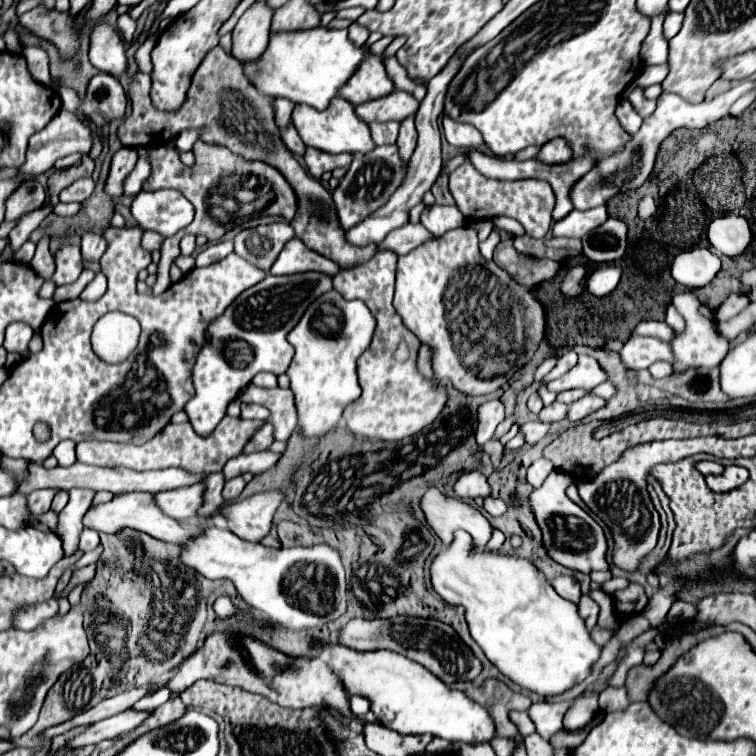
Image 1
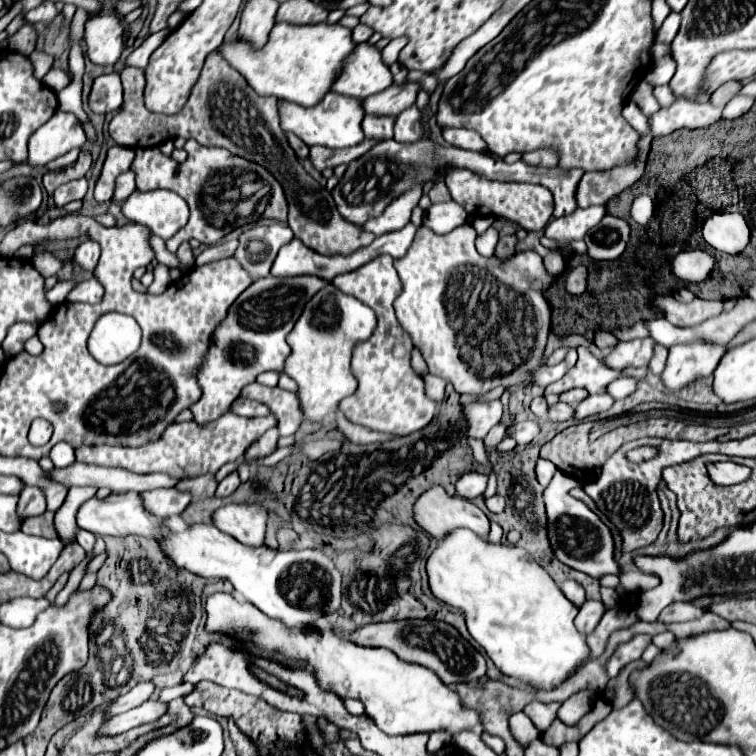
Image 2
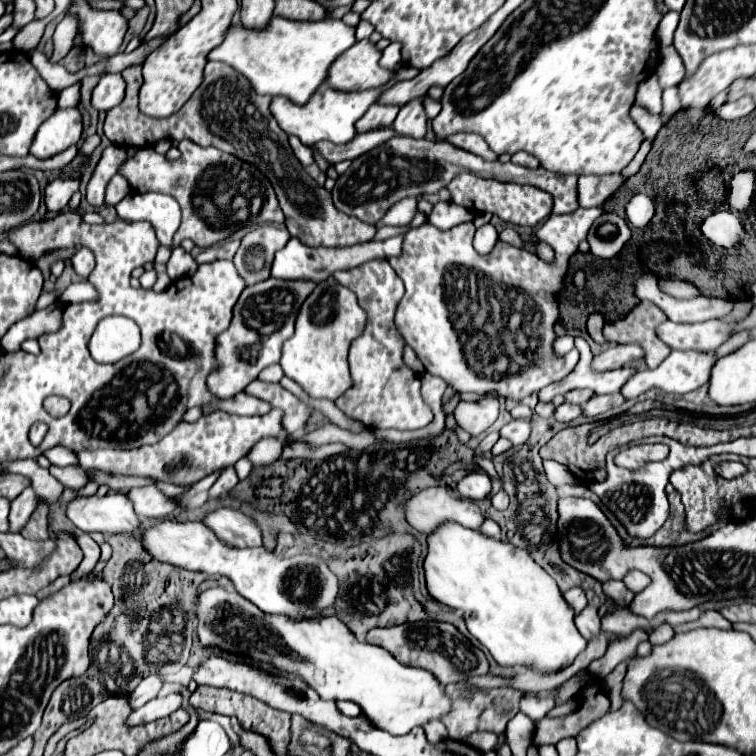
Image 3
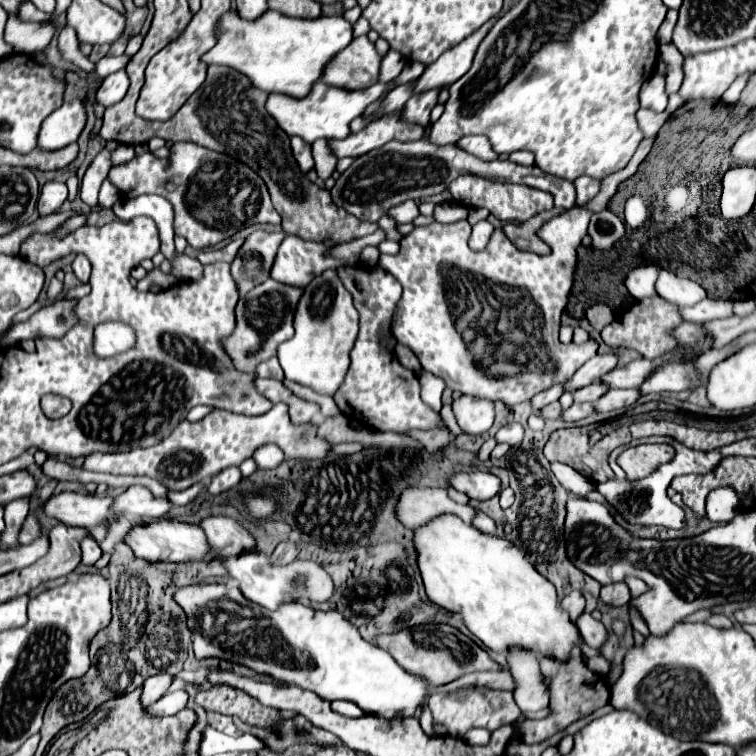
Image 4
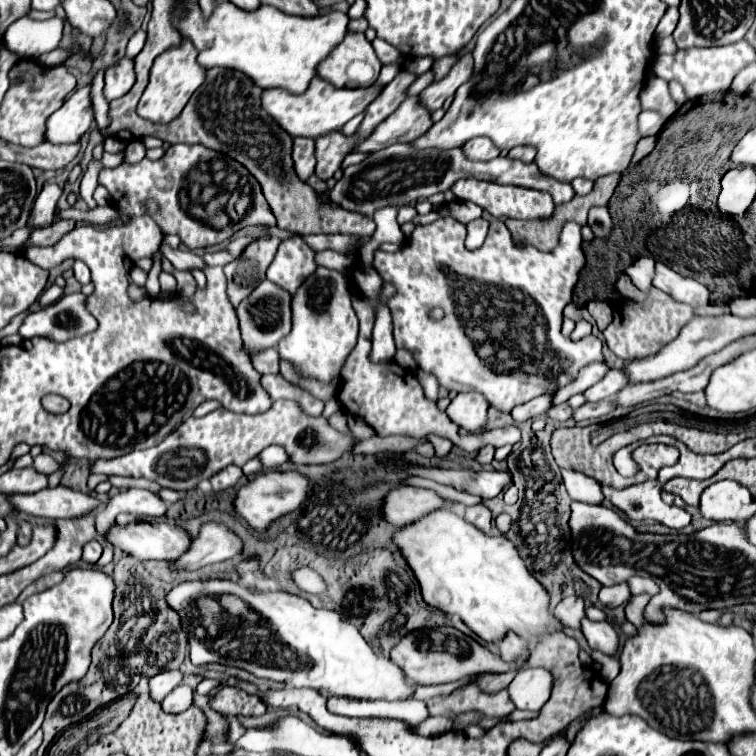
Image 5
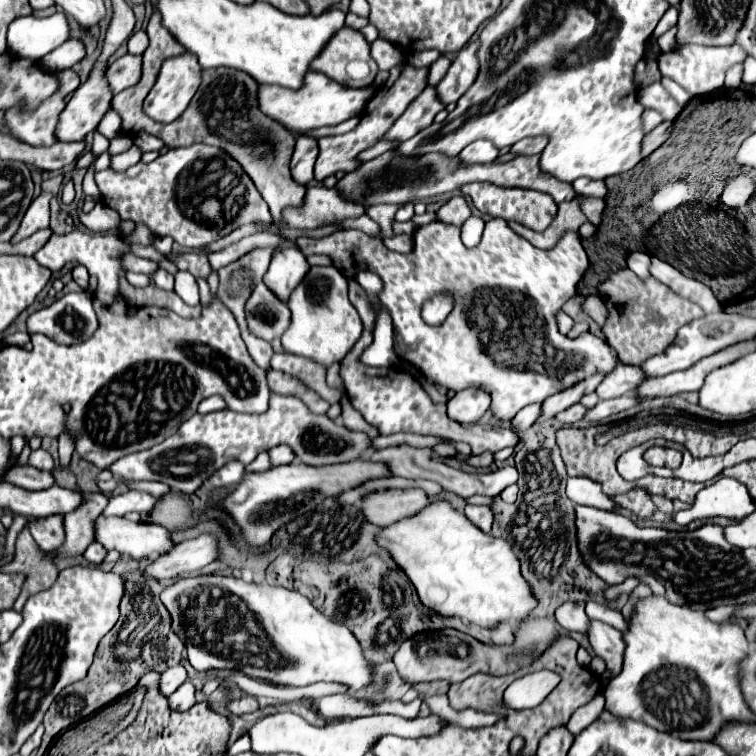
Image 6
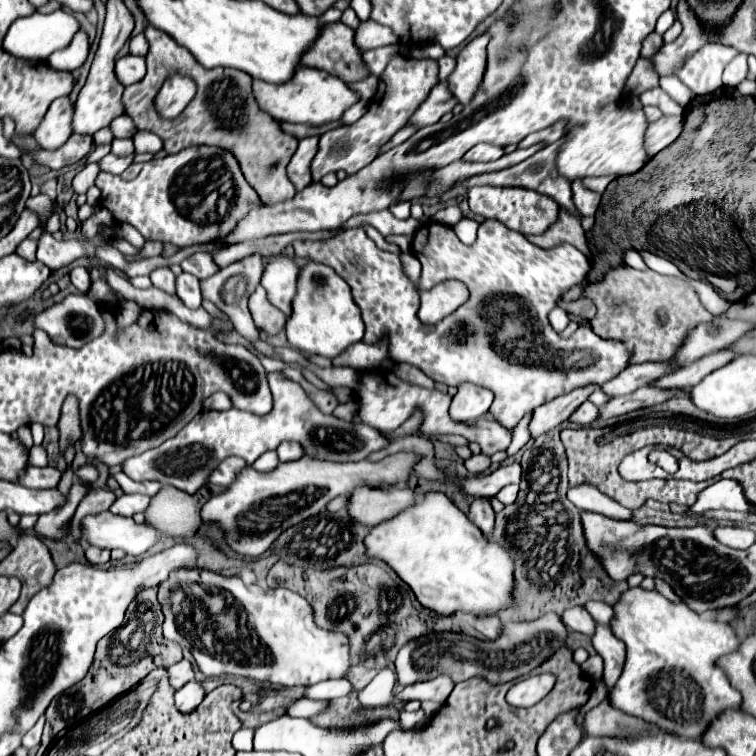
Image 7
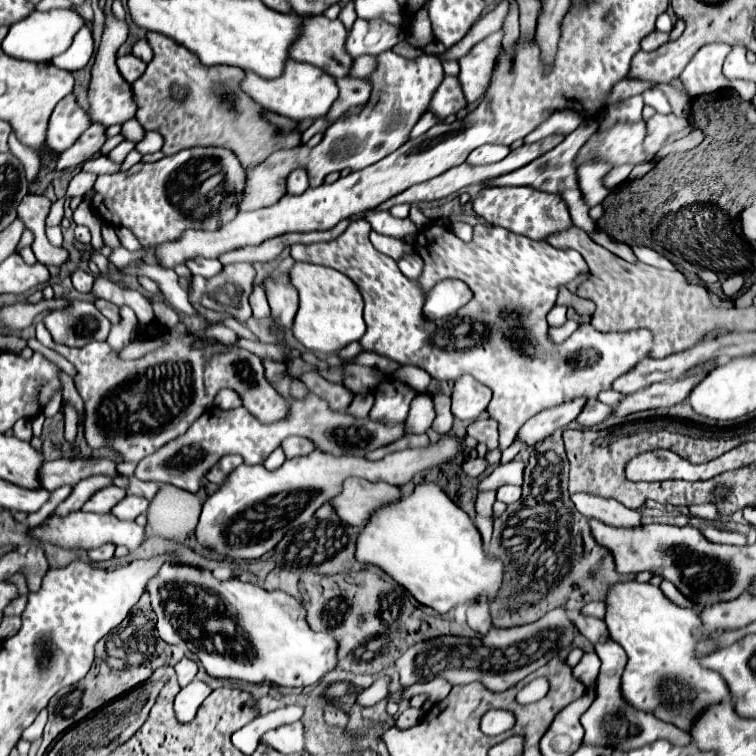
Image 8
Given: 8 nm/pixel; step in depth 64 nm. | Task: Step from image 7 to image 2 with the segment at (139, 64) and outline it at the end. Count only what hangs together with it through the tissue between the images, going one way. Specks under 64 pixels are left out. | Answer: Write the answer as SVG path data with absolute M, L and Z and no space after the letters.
M116 72L102 74L94 80L90 92L90 110L96 114L118 112L122 104L122 82Z

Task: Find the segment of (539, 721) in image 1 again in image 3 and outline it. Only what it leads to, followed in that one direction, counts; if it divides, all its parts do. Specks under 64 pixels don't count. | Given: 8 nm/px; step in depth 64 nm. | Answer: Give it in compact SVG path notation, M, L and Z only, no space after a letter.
M524 692L520 698L520 710L532 718L532 720L540 720L548 714L548 710L554 708L554 700L552 698L538 698L532 692Z

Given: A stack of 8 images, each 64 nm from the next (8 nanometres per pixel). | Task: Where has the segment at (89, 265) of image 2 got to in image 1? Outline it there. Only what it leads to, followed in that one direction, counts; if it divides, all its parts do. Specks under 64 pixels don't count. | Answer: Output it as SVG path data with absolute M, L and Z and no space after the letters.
M84 234L82 236L82 244L80 244L80 252L82 252L82 260L84 262L98 262L100 256L106 250L106 240L100 234Z

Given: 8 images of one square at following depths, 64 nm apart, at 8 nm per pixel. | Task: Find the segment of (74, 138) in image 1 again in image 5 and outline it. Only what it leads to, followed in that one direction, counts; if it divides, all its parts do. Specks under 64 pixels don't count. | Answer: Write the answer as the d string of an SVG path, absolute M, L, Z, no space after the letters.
M92 84L78 88L70 94L60 110L56 110L48 120L46 140L52 144L70 144L78 142L80 136L94 122L94 106L90 96Z

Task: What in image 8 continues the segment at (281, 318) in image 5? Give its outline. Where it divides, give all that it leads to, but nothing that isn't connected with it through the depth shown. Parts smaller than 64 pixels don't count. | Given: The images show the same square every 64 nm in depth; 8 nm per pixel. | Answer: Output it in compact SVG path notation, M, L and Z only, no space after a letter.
M260 284L254 286L252 294L250 294L250 306L252 306L252 312L256 318L264 318L264 316L270 316L270 306L268 306L268 300L266 300L266 294L264 294L264 288Z

